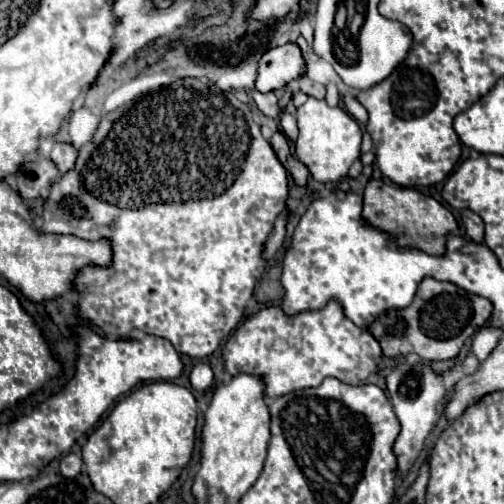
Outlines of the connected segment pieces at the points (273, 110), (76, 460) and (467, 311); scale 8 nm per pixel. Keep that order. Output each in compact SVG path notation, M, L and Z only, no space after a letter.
M254 90L254 92L252 92L252 98L254 98L254 102L256 102L256 106L258 106L258 110L260 110L262 114L272 116L272 118L278 116L278 98L274 96L274 92L262 94L262 92Z
M66 454L62 460L60 460L60 472L62 476L66 478L74 478L76 474L80 474L82 470L82 458L78 454Z
M424 278L418 286L414 302L408 308L384 312L382 316L378 316L374 322L368 324L368 330L372 336L380 334L390 318L392 320L402 318L408 324L404 338L378 338L384 356L398 358L398 356L406 356L414 352L424 362L450 360L460 354L464 342L470 342L470 338L478 332L478 328L482 328L490 320L490 316L492 316L492 302L488 298L472 296L452 282Z

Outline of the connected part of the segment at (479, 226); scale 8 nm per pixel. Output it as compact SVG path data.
M464 210L462 222L464 222L466 234L468 234L474 242L482 242L482 240L484 240L484 222L482 222L482 218L480 218L478 214L474 214L472 210Z

